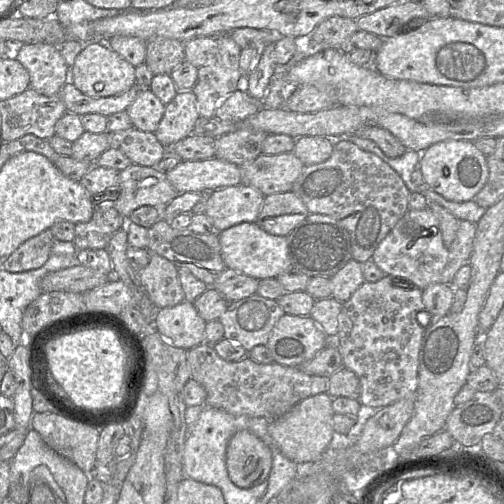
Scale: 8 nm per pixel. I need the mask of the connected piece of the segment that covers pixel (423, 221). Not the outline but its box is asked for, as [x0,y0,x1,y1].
[371,207,475,290]

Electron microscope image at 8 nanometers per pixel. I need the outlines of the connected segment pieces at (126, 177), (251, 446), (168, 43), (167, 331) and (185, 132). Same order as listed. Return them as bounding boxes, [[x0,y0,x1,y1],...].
[[113,164,179,218],[227,430,272,488],[145,37,185,76],[153,302,206,350],[154,90,199,148]]

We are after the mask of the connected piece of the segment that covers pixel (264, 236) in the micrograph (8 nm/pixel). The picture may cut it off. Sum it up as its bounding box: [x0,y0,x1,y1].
[218,222,290,280]

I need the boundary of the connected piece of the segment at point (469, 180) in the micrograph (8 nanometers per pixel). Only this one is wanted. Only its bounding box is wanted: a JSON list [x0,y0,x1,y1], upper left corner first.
[419,140,488,202]

